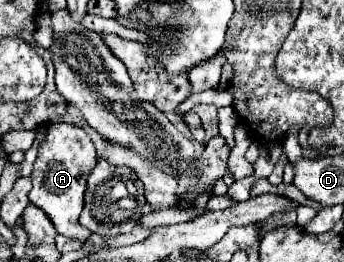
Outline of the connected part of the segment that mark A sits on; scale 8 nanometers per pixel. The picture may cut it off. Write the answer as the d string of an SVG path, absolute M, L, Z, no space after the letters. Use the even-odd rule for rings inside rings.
M50 123L46 127L44 141L38 145L38 157L32 169L32 191L28 193L28 197L36 207L48 213L60 235L80 241L86 241L90 237L90 231L78 223L78 217L84 205L88 173L92 173L96 163L96 149L84 129L68 123Z

